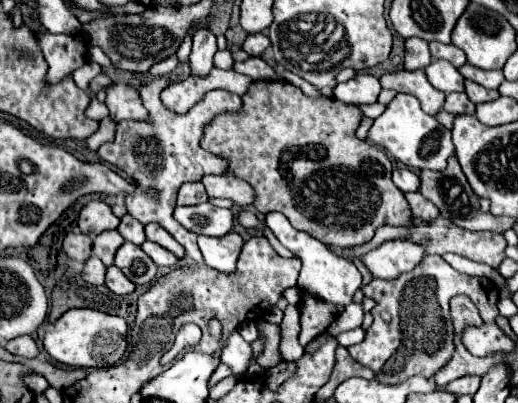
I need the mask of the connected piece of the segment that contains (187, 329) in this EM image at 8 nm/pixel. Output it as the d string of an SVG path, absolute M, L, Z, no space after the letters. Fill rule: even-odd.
M185 324L177 332L174 344L161 357L160 364L170 364L182 350L186 347L195 346L199 340L201 340L201 328L197 324Z

